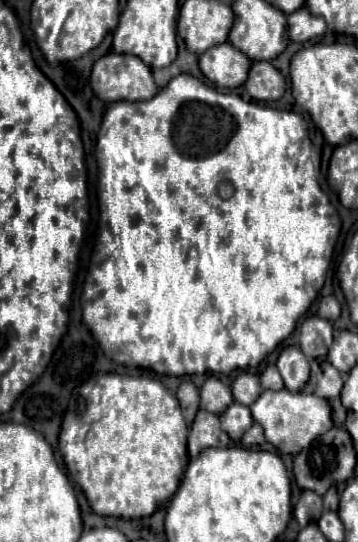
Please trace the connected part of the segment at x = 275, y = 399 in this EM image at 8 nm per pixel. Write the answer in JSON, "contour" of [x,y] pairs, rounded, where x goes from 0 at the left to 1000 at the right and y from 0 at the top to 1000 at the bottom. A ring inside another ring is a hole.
{"contour":[[[804,718],[788,721],[737,721],[704,747],[704,769],[715,780],[737,788],[743,810],[782,832],[827,839],[844,832],[877,806],[894,806],[927,784],[927,755],[922,744],[877,725],[816,725]]]}

